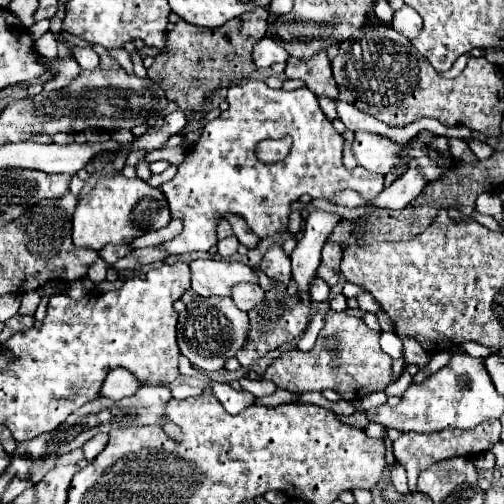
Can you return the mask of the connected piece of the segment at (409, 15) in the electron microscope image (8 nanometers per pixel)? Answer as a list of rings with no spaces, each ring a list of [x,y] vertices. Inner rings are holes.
[[[403,6],[403,8],[395,10],[393,22],[391,22],[391,26],[393,26],[399,34],[407,36],[409,40],[411,40],[413,36],[417,36],[417,32],[421,30],[421,24],[423,24],[421,16],[419,16],[411,6]]]

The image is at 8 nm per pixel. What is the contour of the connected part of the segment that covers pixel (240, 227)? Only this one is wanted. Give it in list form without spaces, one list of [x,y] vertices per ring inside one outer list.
[[[223,216],[229,224],[231,224],[231,228],[233,228],[233,234],[237,236],[237,240],[241,242],[241,244],[245,244],[249,250],[251,248],[255,248],[257,244],[259,244],[259,238],[257,236],[253,236],[253,232],[249,232],[249,226],[245,224],[245,220],[241,218],[241,216]]]

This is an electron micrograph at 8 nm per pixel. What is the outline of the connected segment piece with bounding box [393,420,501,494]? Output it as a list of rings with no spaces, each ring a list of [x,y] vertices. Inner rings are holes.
[[[489,420],[473,430],[443,430],[441,432],[417,433],[403,432],[395,442],[393,442],[393,450],[395,450],[395,458],[397,462],[407,470],[409,476],[409,490],[415,494],[417,492],[417,476],[421,470],[437,464],[439,460],[447,460],[453,456],[465,456],[465,458],[473,458],[479,452],[487,452],[495,440],[499,440],[501,434],[501,422],[499,420]]]

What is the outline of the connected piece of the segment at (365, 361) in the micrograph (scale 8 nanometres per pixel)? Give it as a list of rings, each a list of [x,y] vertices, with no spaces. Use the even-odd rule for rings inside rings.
[[[327,310],[325,326],[319,332],[319,338],[309,352],[287,350],[267,368],[265,378],[273,380],[277,388],[285,388],[295,394],[303,392],[323,392],[335,390],[343,400],[361,400],[365,394],[383,392],[395,382],[391,356],[385,354],[379,346],[381,332],[371,330],[363,320],[347,316],[345,312]]]

